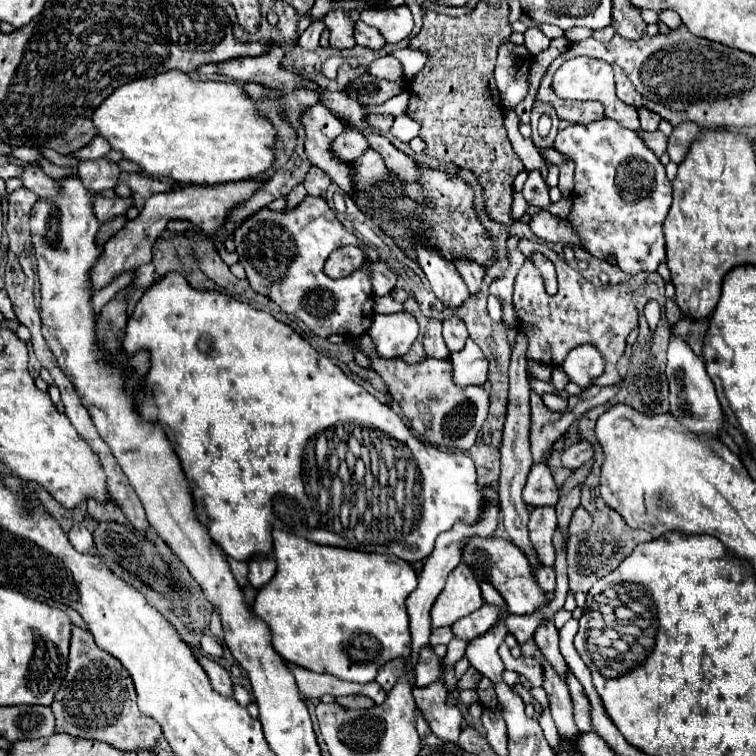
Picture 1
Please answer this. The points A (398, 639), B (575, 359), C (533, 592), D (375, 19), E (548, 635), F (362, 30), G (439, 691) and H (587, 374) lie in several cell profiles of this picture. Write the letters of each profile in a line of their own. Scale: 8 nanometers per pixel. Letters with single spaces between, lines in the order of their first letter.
A
B H
C
D
E
F
G

